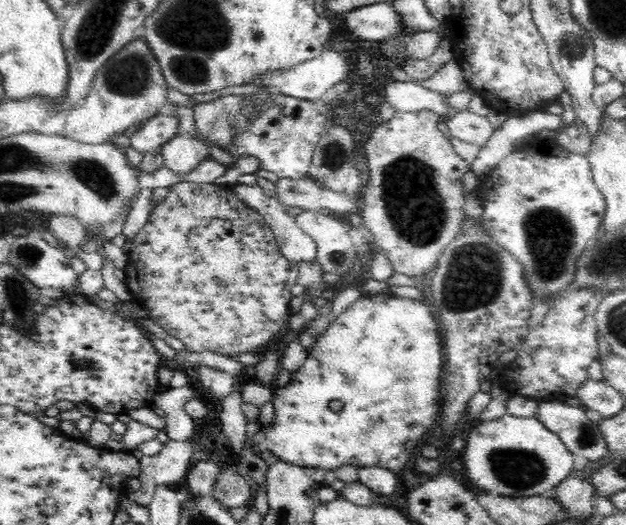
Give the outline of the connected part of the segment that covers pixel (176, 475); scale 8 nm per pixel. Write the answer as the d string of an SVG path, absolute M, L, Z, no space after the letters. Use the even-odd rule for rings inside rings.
M164 439L164 447L154 456L143 456L140 459L140 472L138 475L141 489L135 493L126 493L126 496L143 506L151 503L157 487L175 485L193 466L191 459L196 443L191 440L175 441Z

